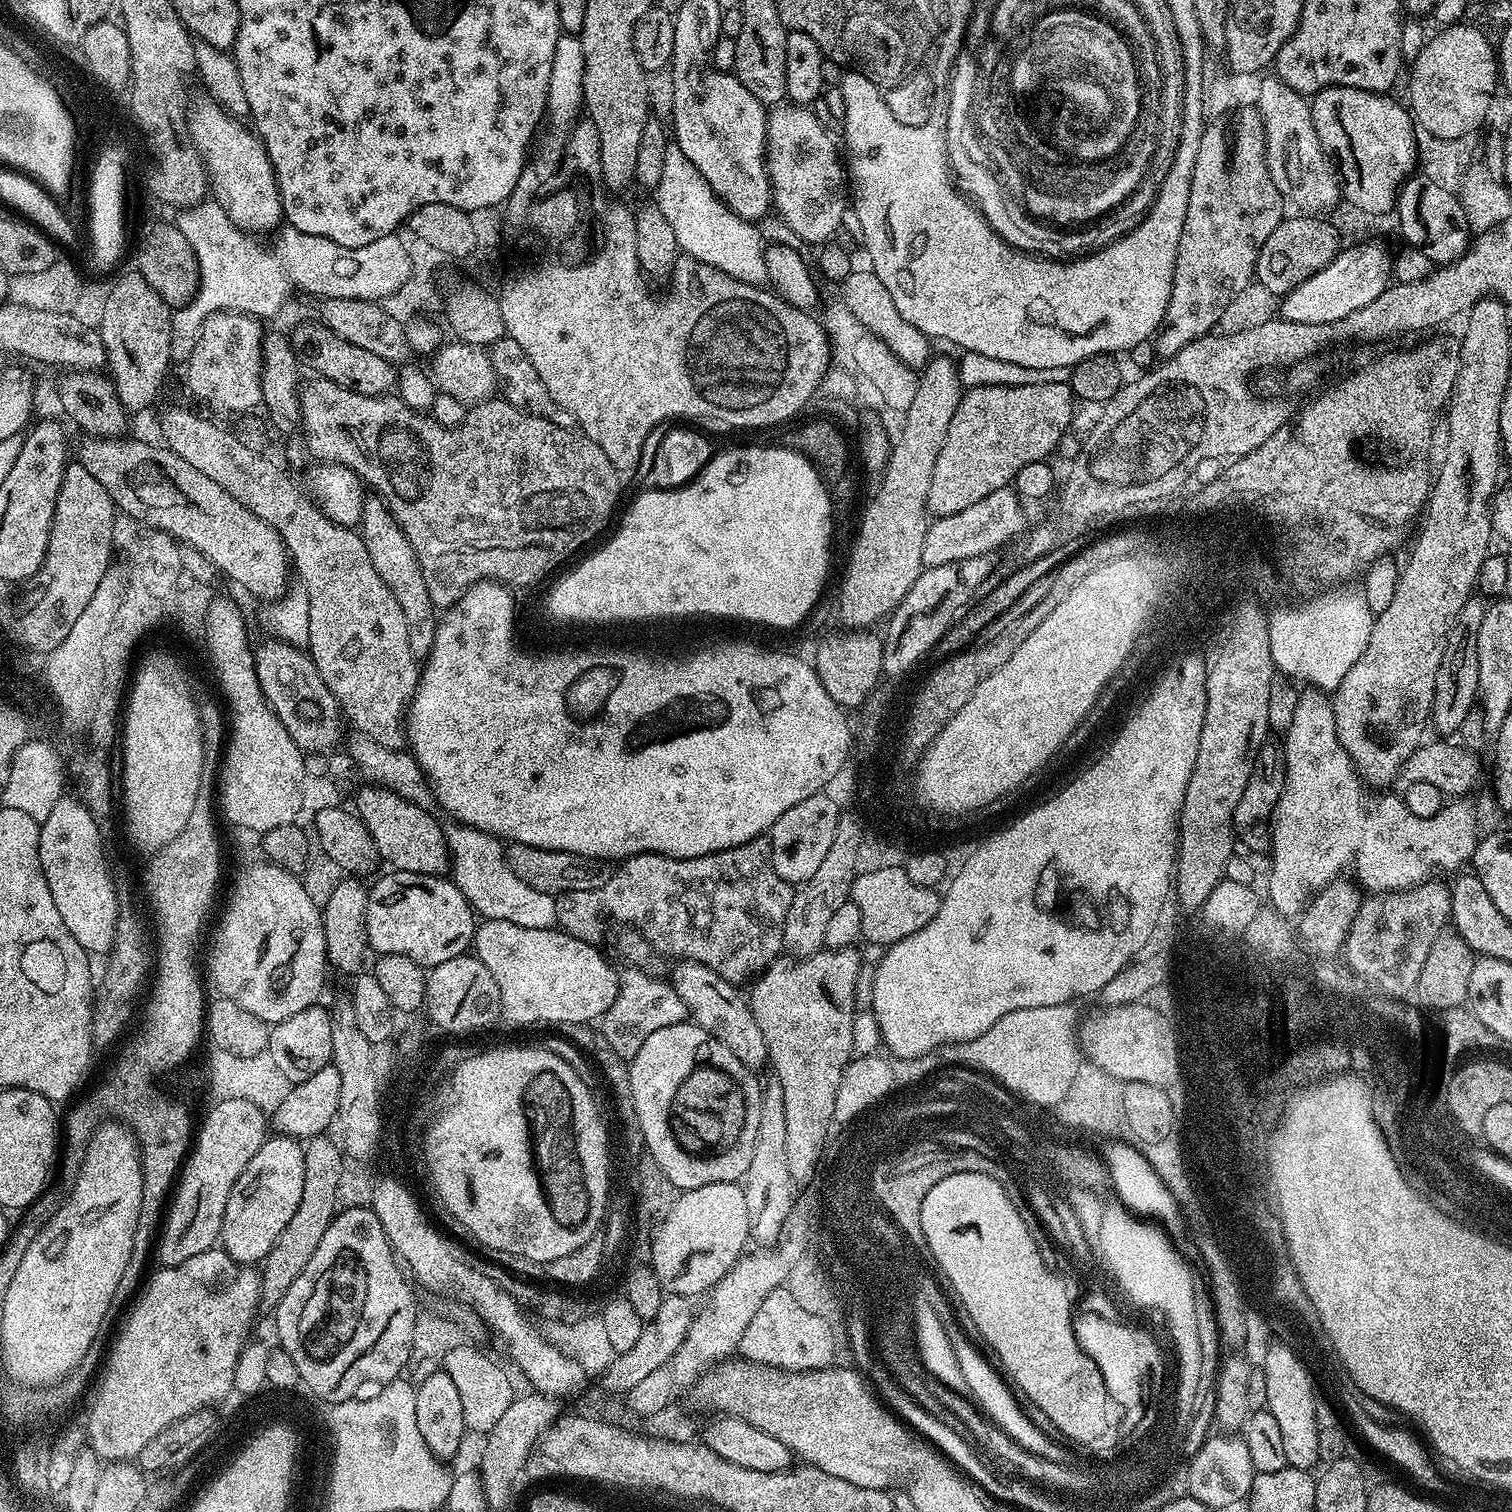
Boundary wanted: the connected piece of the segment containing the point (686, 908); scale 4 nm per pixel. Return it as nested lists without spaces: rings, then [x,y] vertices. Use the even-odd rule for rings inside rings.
[[[767,835],[750,842],[698,858],[675,860],[662,854],[643,852],[629,856],[598,890],[570,890],[555,897],[556,922],[563,931],[588,944],[603,945],[611,924],[631,926],[648,940],[657,953],[676,956],[677,961],[693,960],[740,986],[764,971],[784,948],[783,926],[790,911],[793,885],[778,878],[772,861],[772,842]]]

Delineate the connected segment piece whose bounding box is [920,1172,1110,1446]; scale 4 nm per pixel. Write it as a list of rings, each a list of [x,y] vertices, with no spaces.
[[[962,1172],[950,1173],[942,1178],[942,1182],[938,1182],[938,1186],[934,1186],[922,1202],[920,1221],[924,1231],[923,1243],[940,1263],[941,1270],[948,1275],[953,1290],[960,1295],[969,1318],[976,1323],[985,1342],[1004,1363],[1003,1371],[1008,1376],[1012,1375],[1011,1383],[1017,1389],[1020,1387],[1040,1407],[1041,1414],[1062,1435],[1080,1444],[1091,1445],[1102,1437],[1103,1430],[1110,1425],[1108,1387],[1098,1366],[1080,1348],[1075,1338],[1073,1293],[1061,1287],[1059,1280],[1045,1275],[1024,1225],[1017,1220],[1016,1200],[1008,1197],[1007,1190],[994,1177],[986,1172]]]

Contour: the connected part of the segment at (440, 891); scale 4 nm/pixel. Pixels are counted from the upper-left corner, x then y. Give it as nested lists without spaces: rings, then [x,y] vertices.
[[[395,870],[387,873],[376,885],[368,888],[368,946],[373,953],[402,954],[414,962],[418,962],[426,970],[447,962],[455,956],[465,955],[473,947],[478,927],[477,917],[472,907],[466,902],[462,890],[453,884],[451,879],[426,874],[410,874]]]

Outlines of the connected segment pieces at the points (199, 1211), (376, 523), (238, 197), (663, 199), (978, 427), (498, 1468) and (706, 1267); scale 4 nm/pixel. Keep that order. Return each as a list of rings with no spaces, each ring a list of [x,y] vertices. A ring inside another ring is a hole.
[[[230,1098],[215,1101],[211,1106],[213,1108],[209,1110],[204,1125],[201,1128],[199,1125],[198,1135],[182,1165],[154,1248],[155,1255],[160,1255],[159,1263],[165,1268],[178,1266],[194,1258],[194,1254],[217,1247],[222,1218],[226,1214],[226,1198],[230,1198],[234,1182],[238,1182],[250,1158],[258,1154],[270,1135],[269,1117],[254,1102]]]
[[[370,496],[365,499],[360,533],[364,537],[364,545],[367,546],[367,552],[374,563],[374,570],[378,571],[378,576],[386,582],[388,589],[402,607],[407,626],[406,634],[409,635],[410,652],[418,662],[427,659],[430,650],[433,649],[438,623],[436,607],[430,598],[426,580],[422,577],[416,552],[381,497]]]
[[[205,98],[195,108],[196,105],[187,117],[188,134],[208,169],[210,192],[215,203],[226,210],[230,223],[249,234],[271,233],[279,229],[284,207],[272,163],[260,137],[251,127],[243,128],[237,117],[231,116],[211,98]]]
[[[669,146],[666,150],[666,162],[662,162],[662,178],[654,189],[655,207],[670,222],[674,238],[680,252],[694,257],[698,262],[706,262],[734,278],[747,284],[763,285],[767,281],[766,262],[764,261],[765,241],[760,241],[760,232],[755,223],[743,220],[729,212],[714,190],[694,170],[694,162],[682,154],[682,150]]]
[[[1042,382],[1026,386],[978,386],[965,391],[958,402],[958,410],[954,410],[954,422],[950,422],[950,430],[946,434],[946,442],[942,446],[942,454],[938,454],[934,474],[931,476],[931,491],[927,494],[929,515],[935,517],[953,516],[986,498],[993,485],[975,484],[972,475],[975,472],[993,472],[997,481],[1011,481],[1022,470],[1022,466],[1033,464],[1048,458],[1056,448],[1056,443],[1064,436],[1064,431],[1072,424],[1072,402],[1074,395],[1068,384],[1062,382]],[[1000,440],[1001,448],[997,452],[988,452],[988,444]]]
[[[537,1392],[529,1393],[515,1397],[494,1428],[485,1435],[482,1462],[478,1471],[485,1497],[489,1501],[495,1500],[498,1504],[504,1503],[509,1498],[514,1481],[523,1468],[525,1471],[537,1441],[560,1414],[557,1406],[559,1403],[553,1397]]]
[[[714,1182],[710,1186],[698,1186],[681,1191],[670,1214],[652,1236],[652,1258],[650,1266],[658,1274],[658,1282],[667,1295],[689,1298],[703,1297],[715,1286],[736,1261],[744,1255],[750,1244],[750,1218],[746,1218],[746,1194],[739,1183]]]

